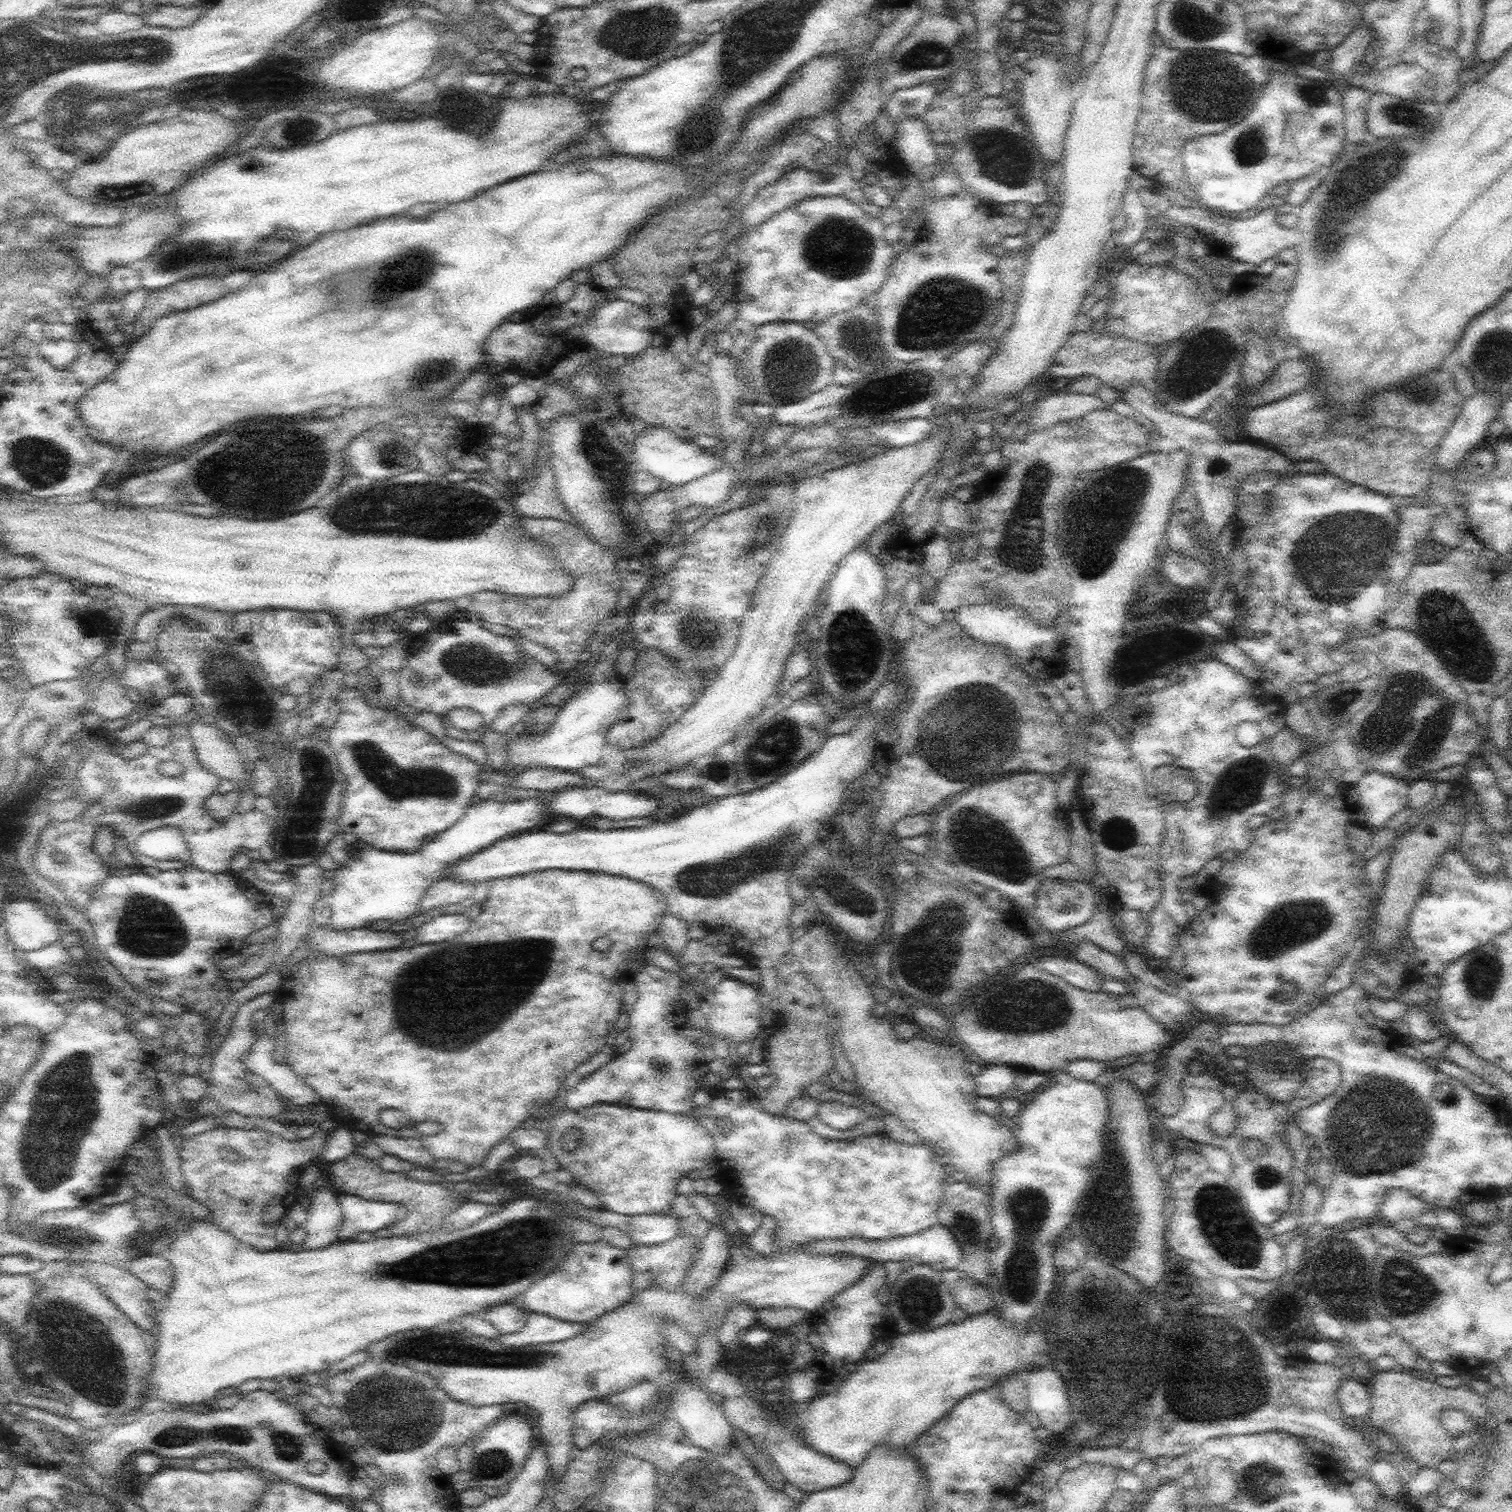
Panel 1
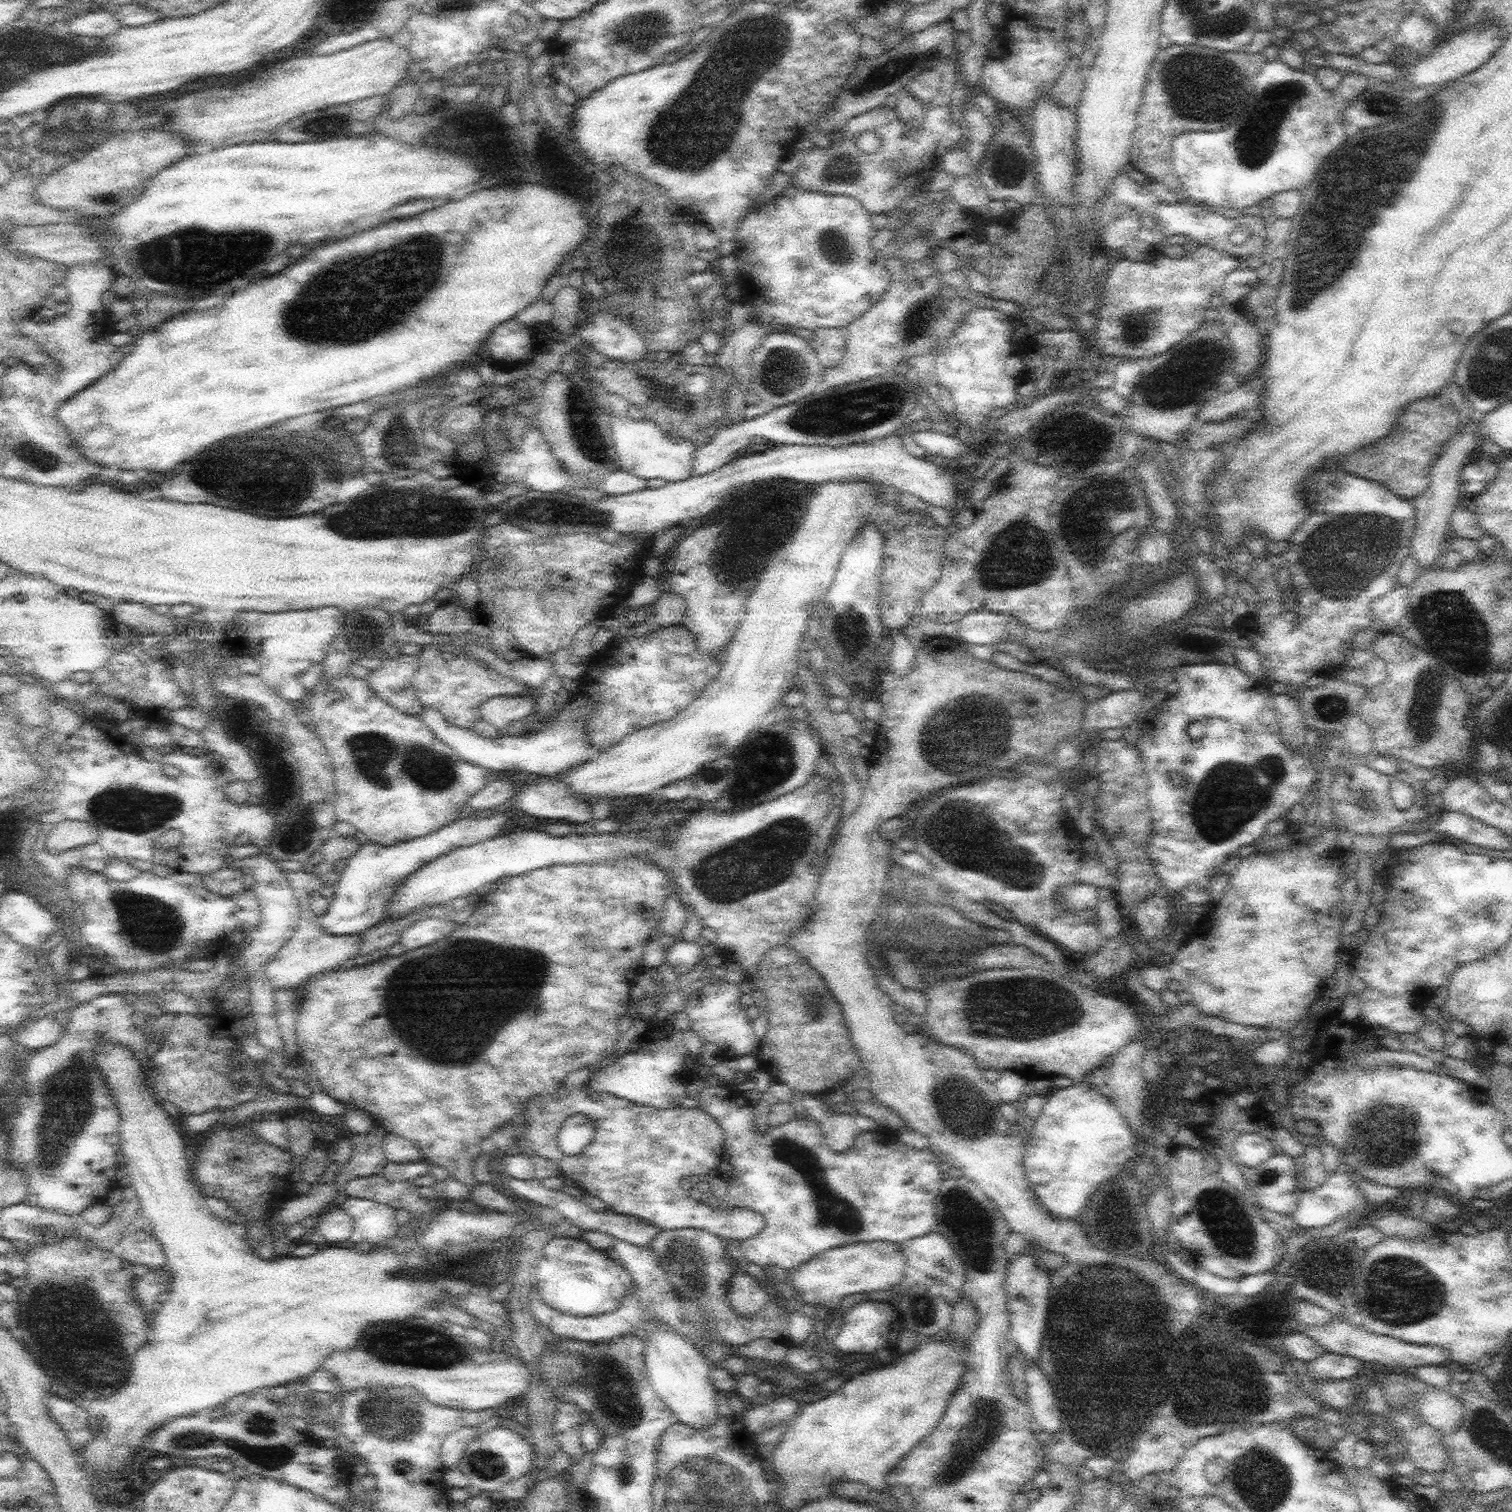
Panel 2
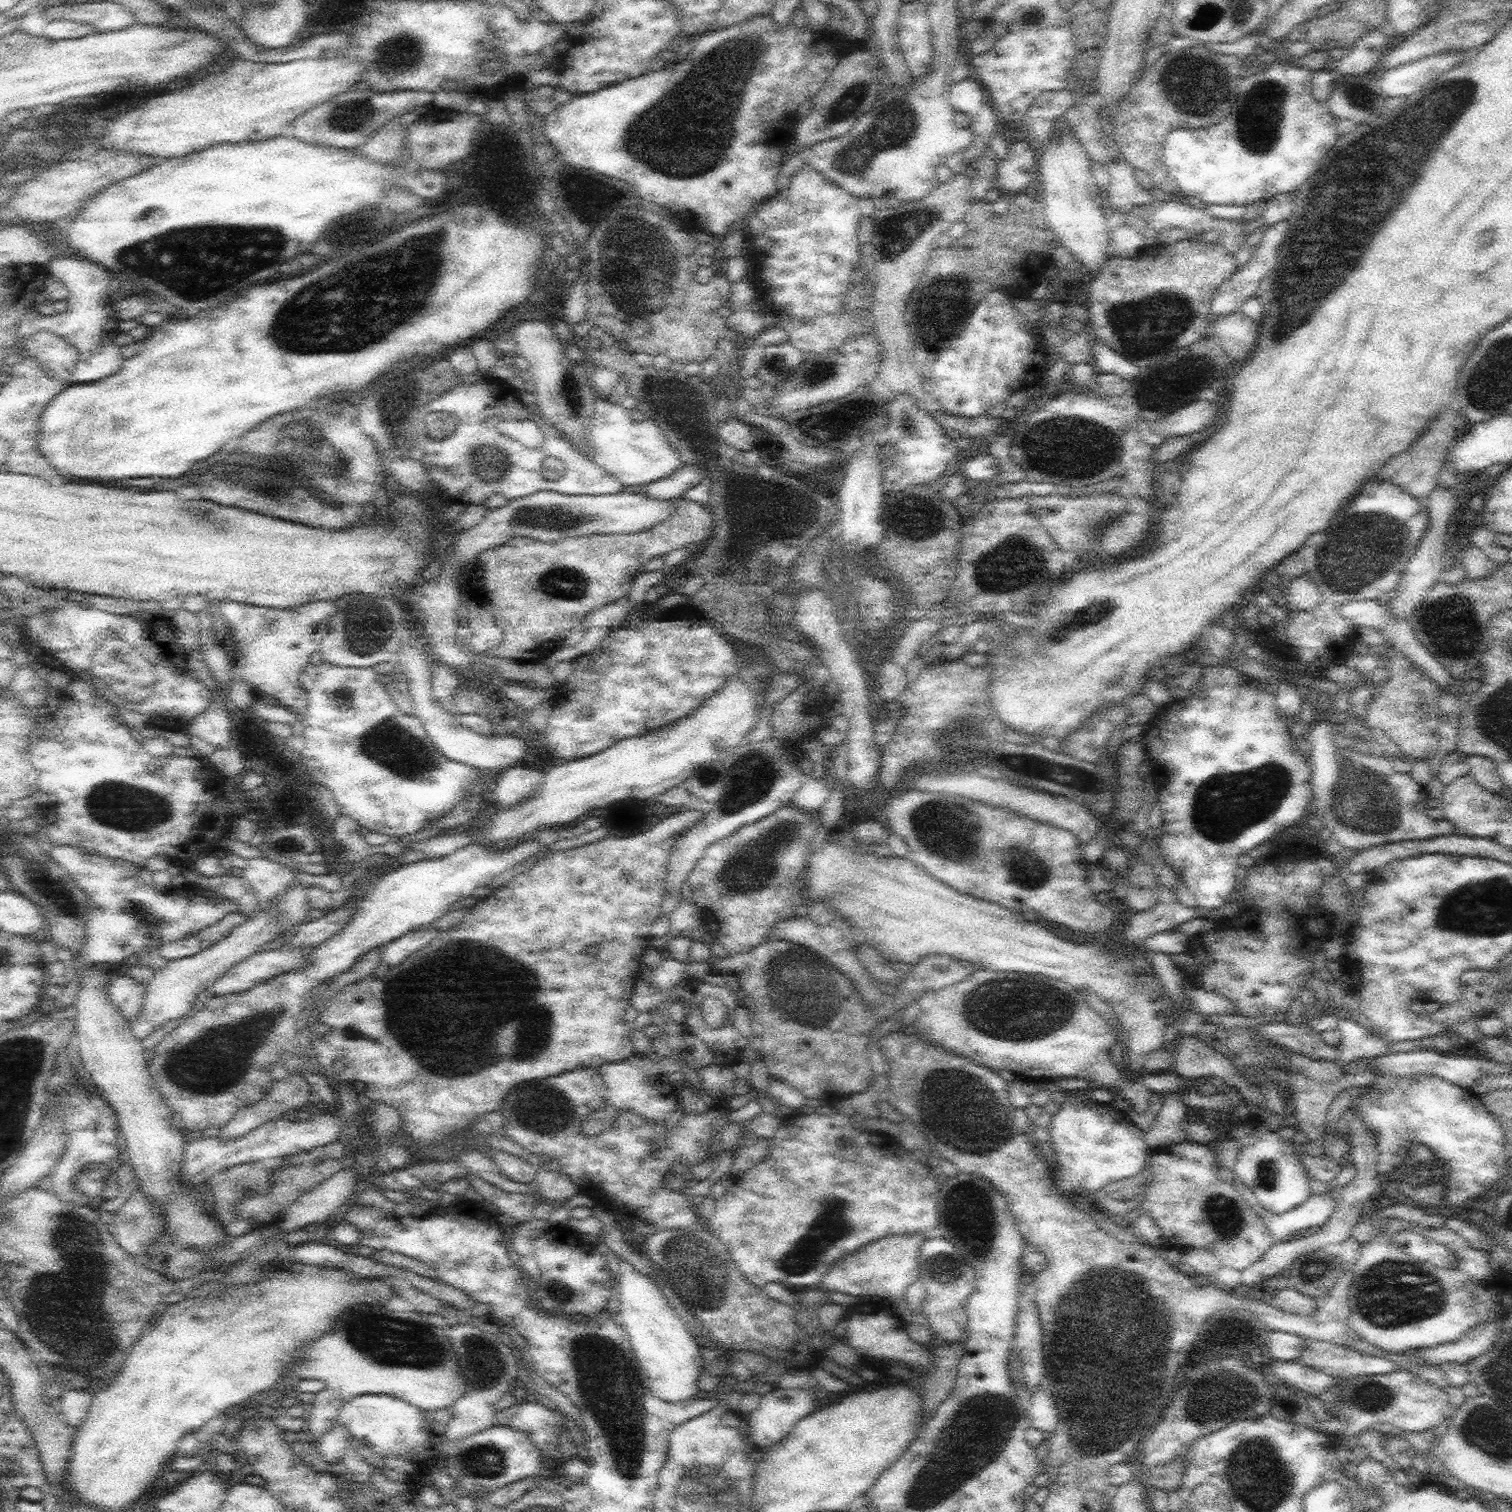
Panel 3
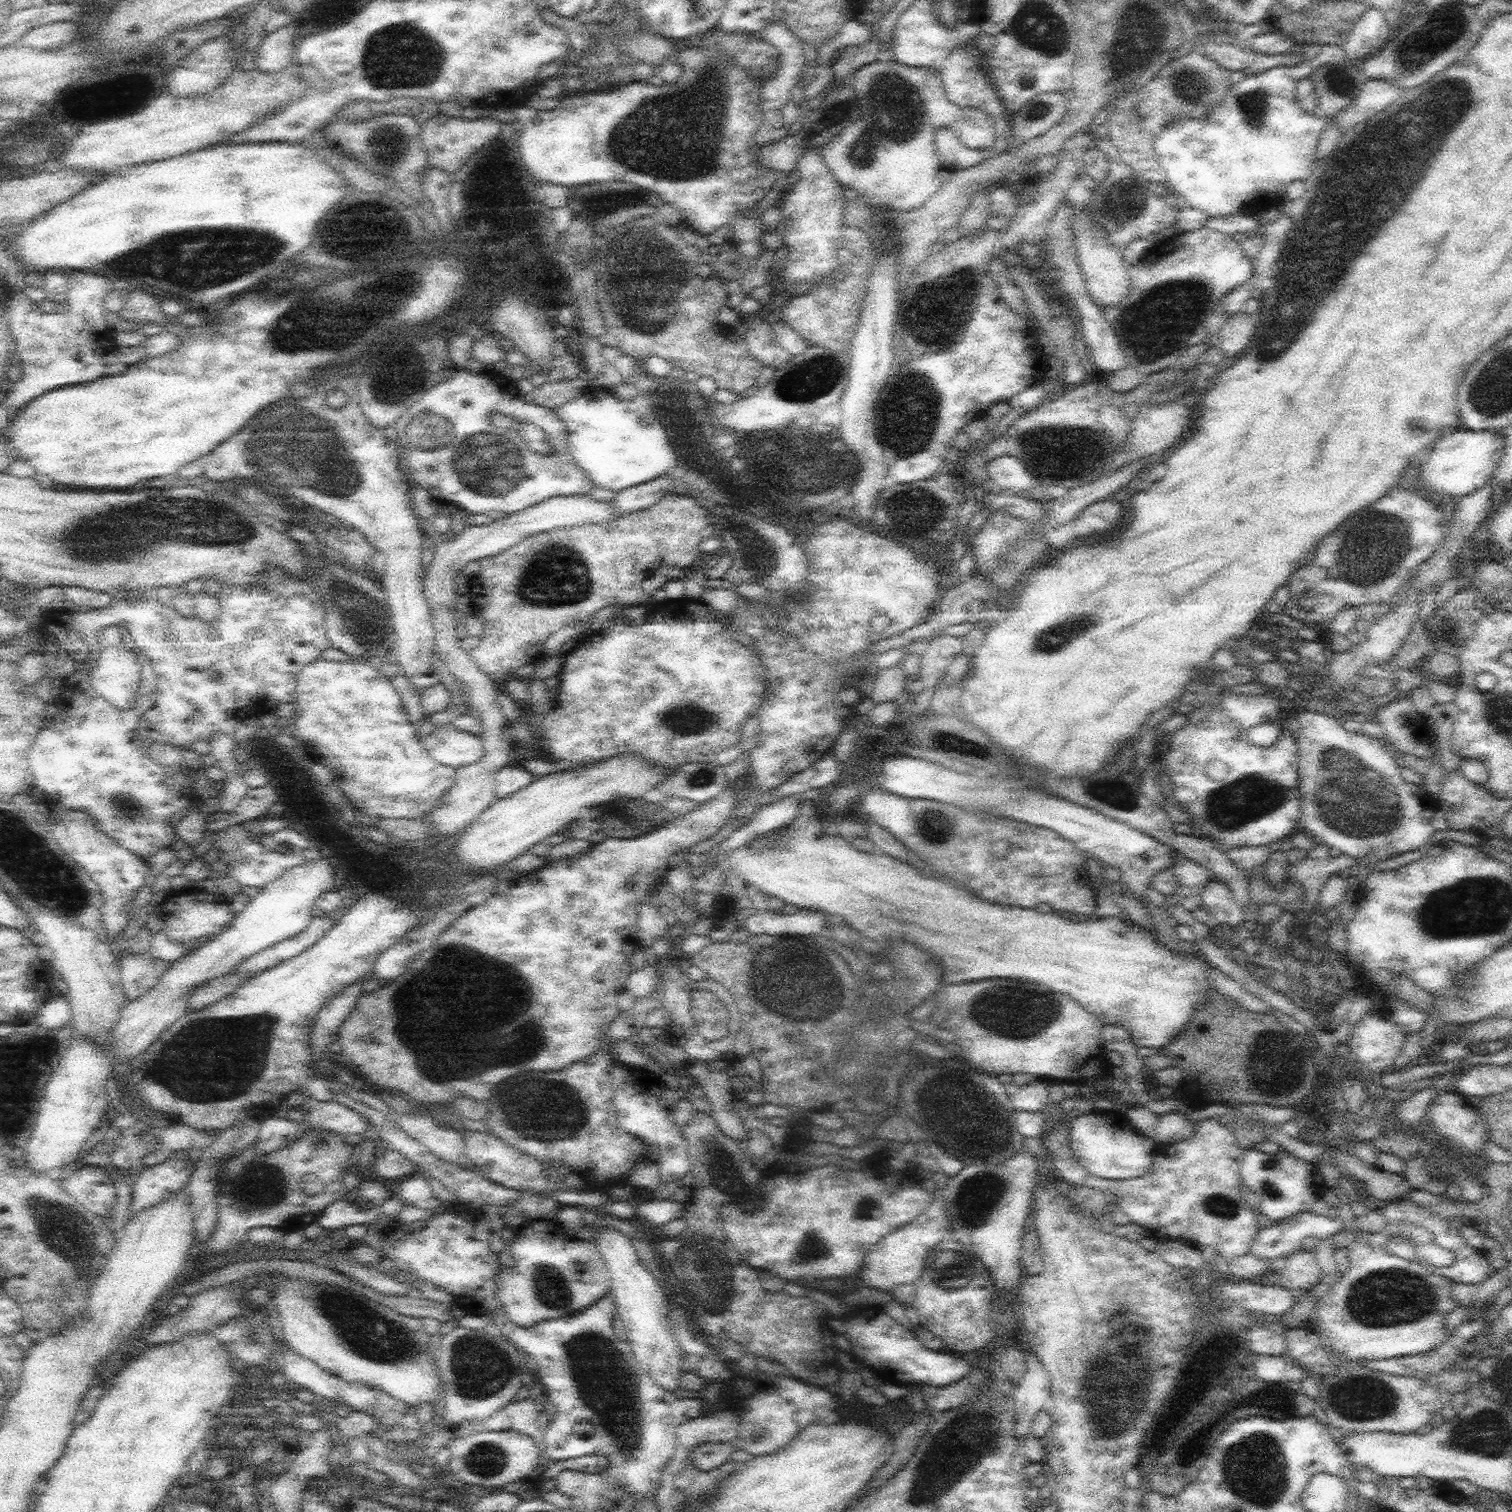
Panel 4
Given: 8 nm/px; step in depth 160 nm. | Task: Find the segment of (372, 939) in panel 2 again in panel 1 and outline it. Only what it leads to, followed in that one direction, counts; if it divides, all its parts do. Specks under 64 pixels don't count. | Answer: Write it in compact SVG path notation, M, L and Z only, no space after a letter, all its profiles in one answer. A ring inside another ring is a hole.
M444 877L444 880L438 880L426 889L426 895L422 897L420 903L420 916L430 916L426 912L432 910L432 908L442 908L442 906L462 902L475 893L477 886L472 882L458 882L458 880L452 880L452 878L446 880L446 877Z

